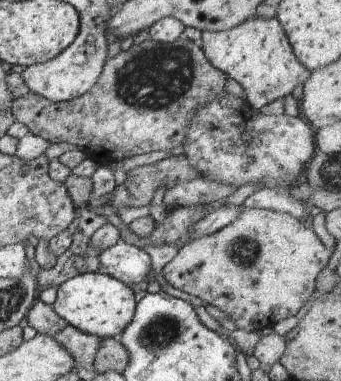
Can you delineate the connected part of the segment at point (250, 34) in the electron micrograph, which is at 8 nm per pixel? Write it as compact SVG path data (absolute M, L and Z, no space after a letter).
M253 16L228 31L202 31L201 47L207 60L216 69L224 72L228 78L240 84L243 96L253 108L262 109L274 100L285 98L287 94L293 92L296 86L304 84L311 76L311 72L297 60L285 31L275 17L257 18Z

